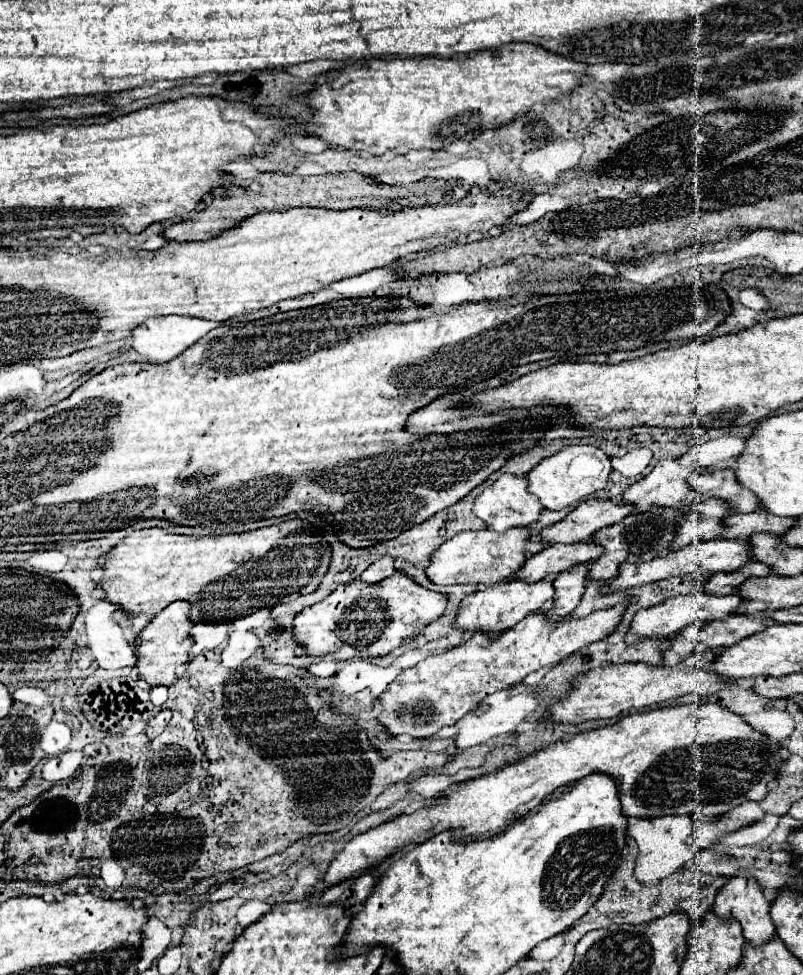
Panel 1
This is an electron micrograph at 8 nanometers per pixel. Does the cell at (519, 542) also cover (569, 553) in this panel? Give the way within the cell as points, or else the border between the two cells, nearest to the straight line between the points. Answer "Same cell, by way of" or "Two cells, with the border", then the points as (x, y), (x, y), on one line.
Two cells, with the border (513, 577), (528, 558), (544, 550), (547, 545)

